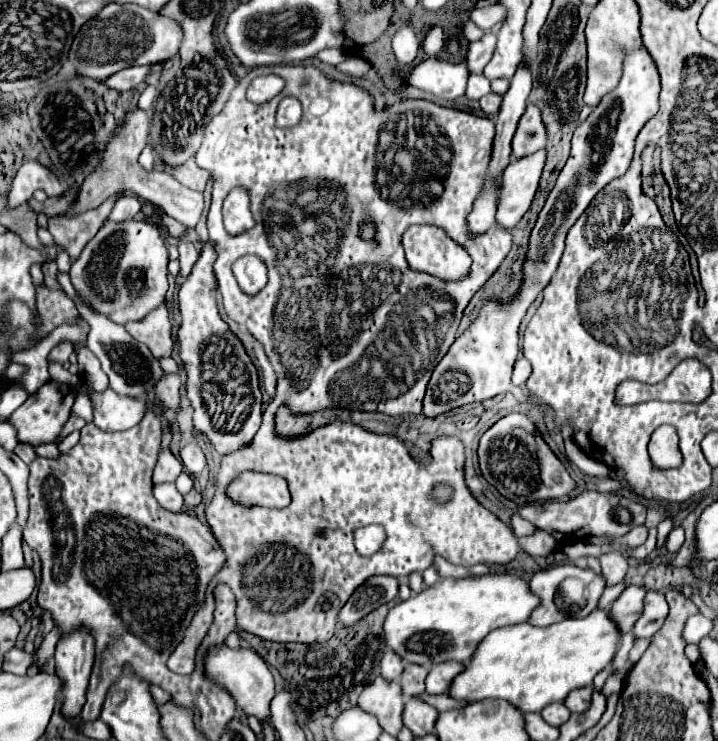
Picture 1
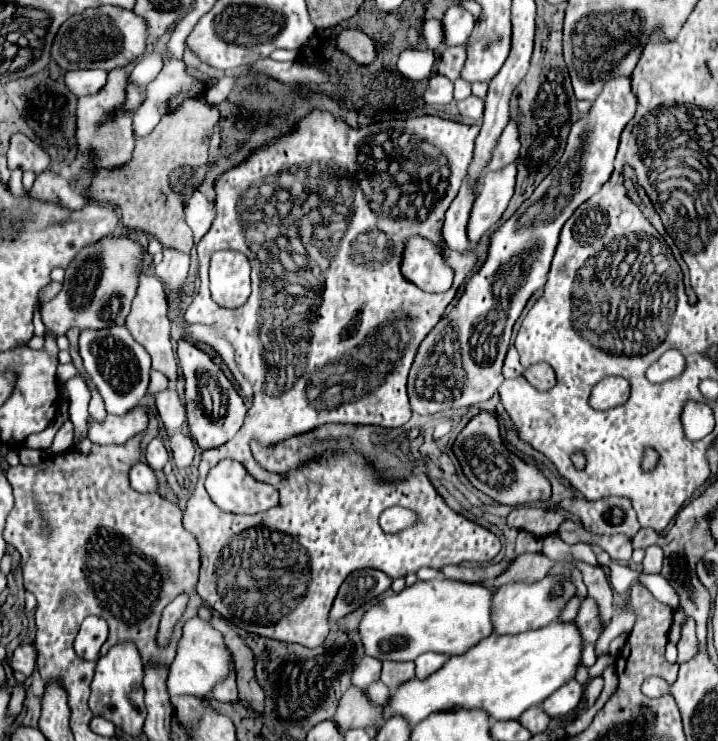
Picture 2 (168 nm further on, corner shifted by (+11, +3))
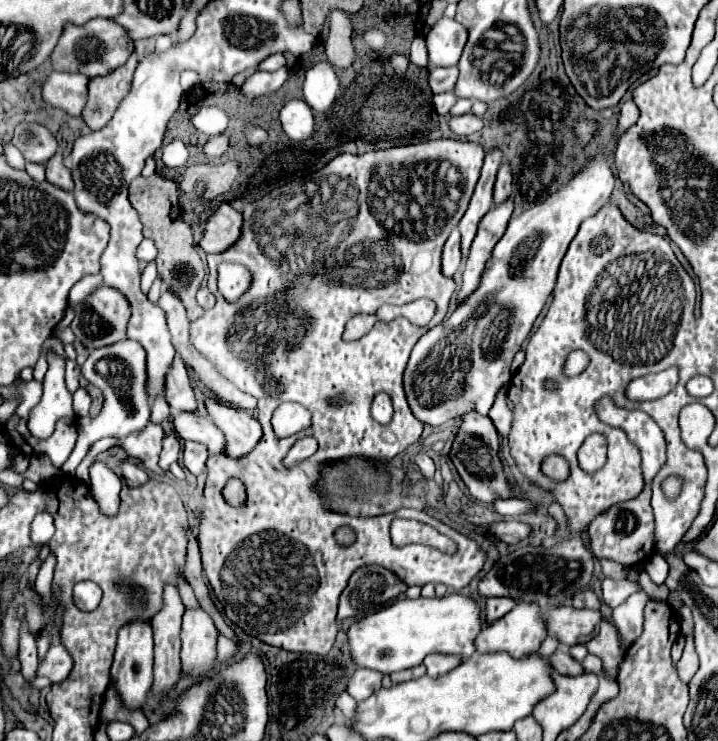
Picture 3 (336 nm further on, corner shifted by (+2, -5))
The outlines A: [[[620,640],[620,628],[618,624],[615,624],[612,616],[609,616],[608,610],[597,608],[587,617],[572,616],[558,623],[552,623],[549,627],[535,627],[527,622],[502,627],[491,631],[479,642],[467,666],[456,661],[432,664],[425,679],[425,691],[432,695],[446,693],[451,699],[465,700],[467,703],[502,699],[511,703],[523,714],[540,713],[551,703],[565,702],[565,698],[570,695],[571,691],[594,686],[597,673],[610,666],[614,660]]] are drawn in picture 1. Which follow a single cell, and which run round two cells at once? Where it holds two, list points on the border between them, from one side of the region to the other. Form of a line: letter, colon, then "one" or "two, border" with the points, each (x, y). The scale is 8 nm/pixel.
A: two, border (464, 666), (451, 681), (446, 692)

